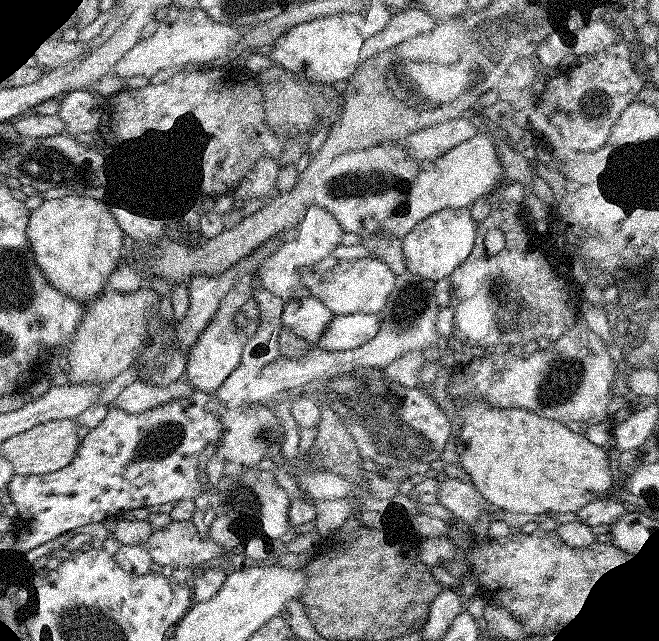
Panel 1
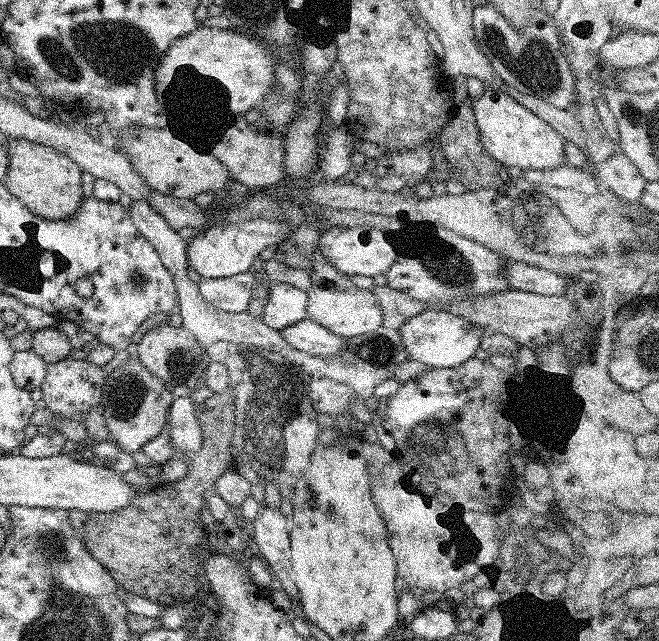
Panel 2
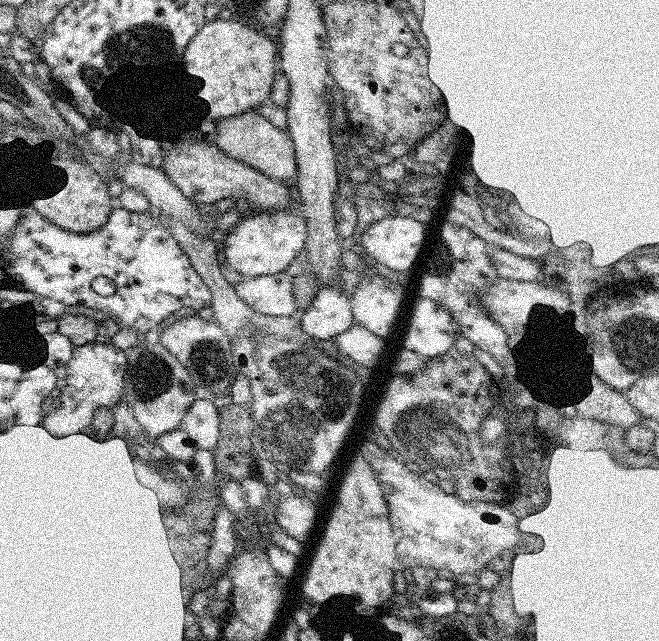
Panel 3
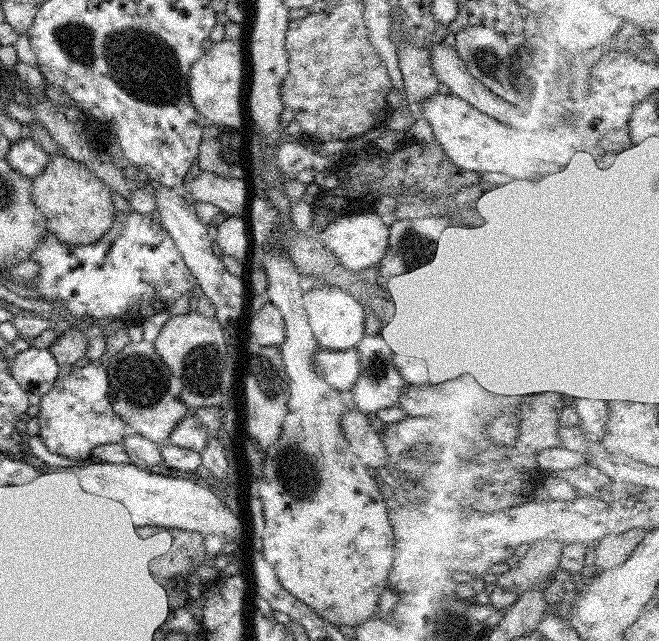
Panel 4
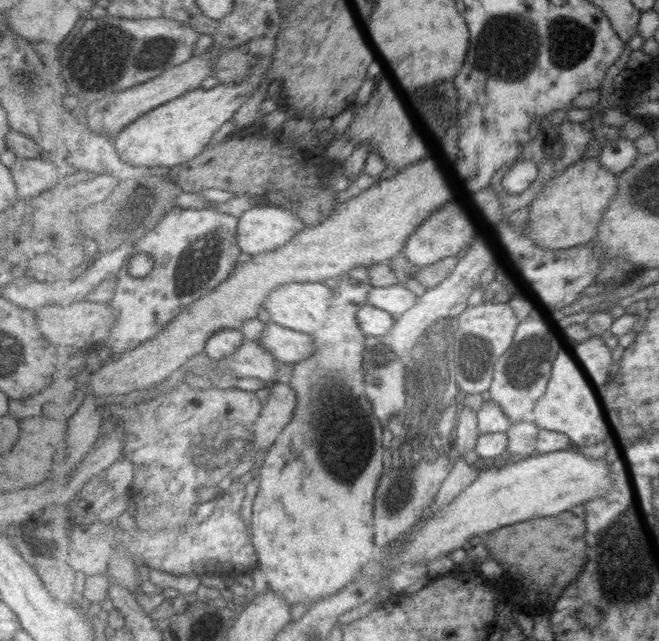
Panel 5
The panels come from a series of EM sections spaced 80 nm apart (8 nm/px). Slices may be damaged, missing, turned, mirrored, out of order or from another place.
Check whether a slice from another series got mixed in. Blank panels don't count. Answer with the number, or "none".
none

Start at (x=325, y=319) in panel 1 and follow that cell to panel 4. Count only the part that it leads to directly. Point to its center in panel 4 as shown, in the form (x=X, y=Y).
(x=267, y=326)

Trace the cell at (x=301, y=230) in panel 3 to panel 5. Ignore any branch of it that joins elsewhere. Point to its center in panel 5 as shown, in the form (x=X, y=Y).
(x=446, y=235)

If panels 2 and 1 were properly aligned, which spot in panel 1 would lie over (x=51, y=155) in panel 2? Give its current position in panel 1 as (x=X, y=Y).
(x=43, y=428)

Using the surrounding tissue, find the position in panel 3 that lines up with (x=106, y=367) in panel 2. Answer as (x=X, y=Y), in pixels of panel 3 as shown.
(x=129, y=353)

